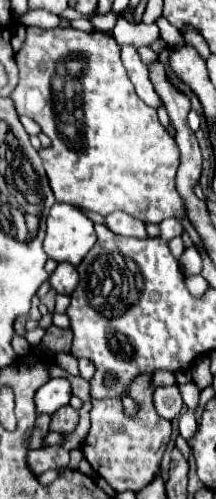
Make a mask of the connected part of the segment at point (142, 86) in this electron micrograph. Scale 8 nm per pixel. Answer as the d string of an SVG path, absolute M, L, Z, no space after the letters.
M122 47L122 63L128 71L128 77L130 81L134 83L136 87L136 93L150 105L150 107L160 107L160 97L156 95L154 87L152 87L152 81L148 77L148 69L142 65L140 57L138 57L138 51L134 47Z

